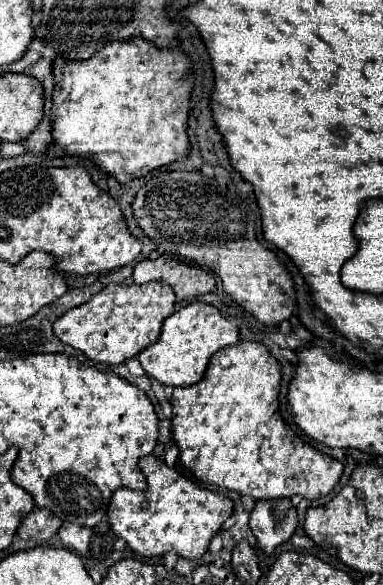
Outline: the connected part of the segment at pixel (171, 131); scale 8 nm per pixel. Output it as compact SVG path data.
M144 38L126 42L112 42L88 60L68 62L62 70L62 80L56 82L52 106L52 136L56 144L66 148L68 154L92 156L92 160L110 172L118 182L142 178L148 172L182 162L190 154L188 142L188 114L190 92L194 87L191 59L180 50L154 48Z

